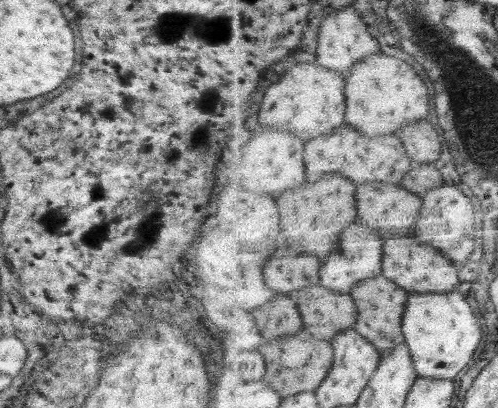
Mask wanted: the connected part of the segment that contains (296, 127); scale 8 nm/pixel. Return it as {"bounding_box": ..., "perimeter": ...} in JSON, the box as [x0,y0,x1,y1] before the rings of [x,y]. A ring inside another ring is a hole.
{"bounding_box":[262,62,348,142],"perimeter":[[[317,62],[289,65],[280,72],[281,76],[273,79],[269,92],[266,92],[265,102],[262,102],[263,127],[287,128],[293,130],[295,134],[301,134],[301,138],[309,142],[345,124],[347,118],[345,86],[348,86],[348,82],[345,82],[346,76],[339,74],[337,70],[323,68]]]}

